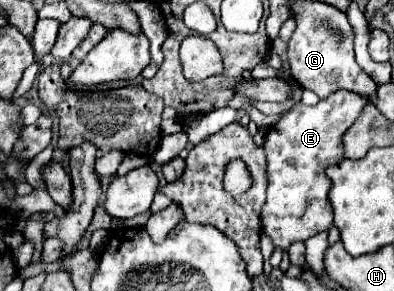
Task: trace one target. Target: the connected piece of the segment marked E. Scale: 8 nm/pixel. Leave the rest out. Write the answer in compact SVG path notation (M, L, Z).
M337 90L315 106L295 104L289 114L267 130L267 200L263 204L261 218L267 236L275 246L283 248L282 272L285 273L290 266L287 248L293 242L307 240L331 226L333 212L329 212L329 178L325 176L325 168L343 160L343 134L361 116L363 108L375 102L377 94L361 96L357 92Z

